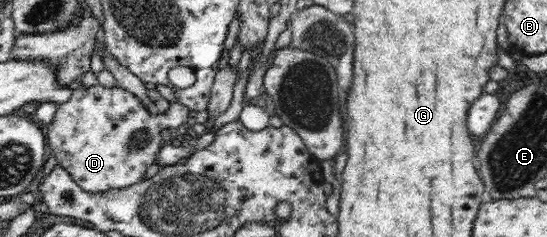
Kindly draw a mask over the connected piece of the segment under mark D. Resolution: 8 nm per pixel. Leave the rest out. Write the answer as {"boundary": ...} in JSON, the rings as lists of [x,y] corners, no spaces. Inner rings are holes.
{"boundary":[[[93,85],[89,88],[78,87],[72,90],[71,98],[59,104],[55,118],[51,124],[44,126],[46,141],[58,164],[73,177],[73,182],[84,191],[102,193],[131,186],[143,180],[147,166],[156,162],[157,153],[161,148],[160,132],[167,128],[184,128],[188,122],[188,110],[179,101],[170,103],[164,113],[157,113],[155,109],[149,111],[134,94],[128,90],[115,87]]]}

